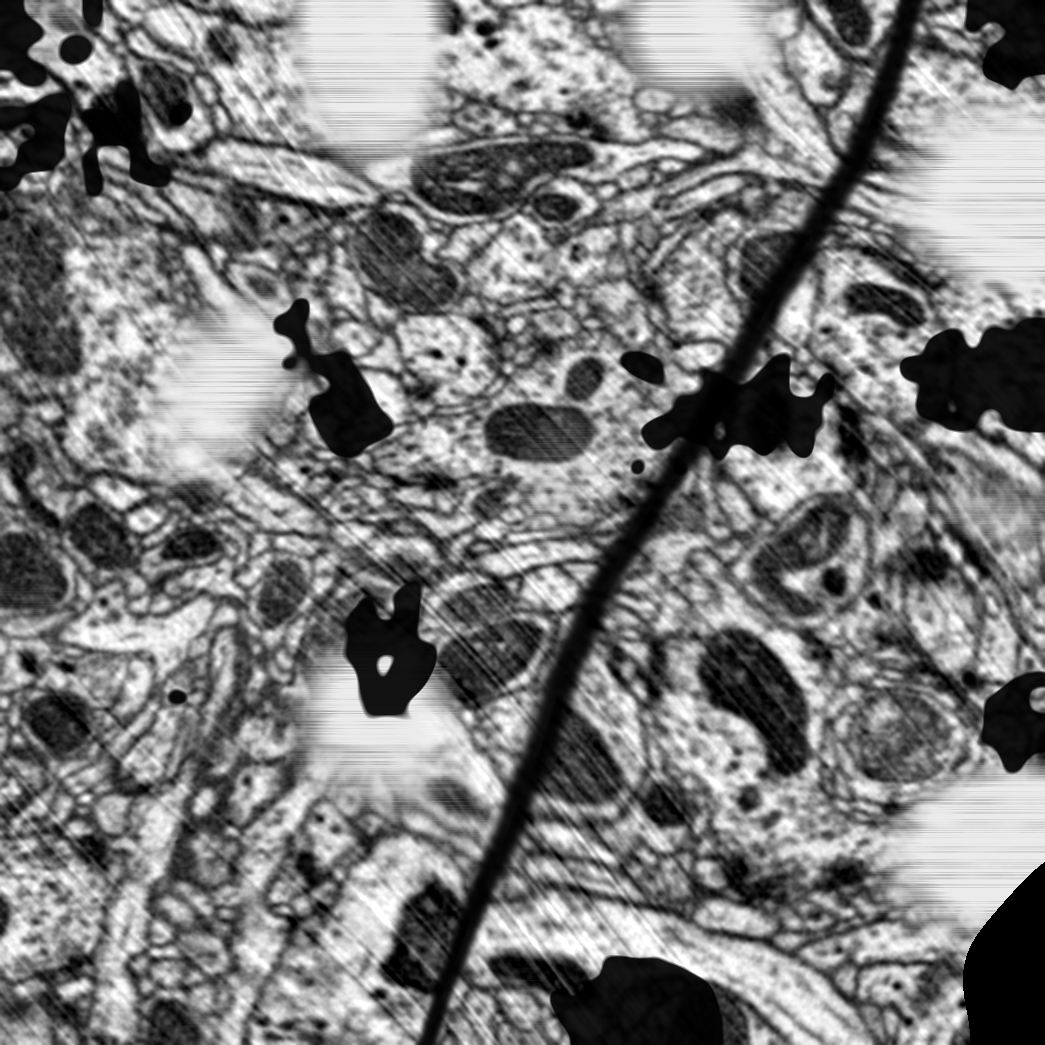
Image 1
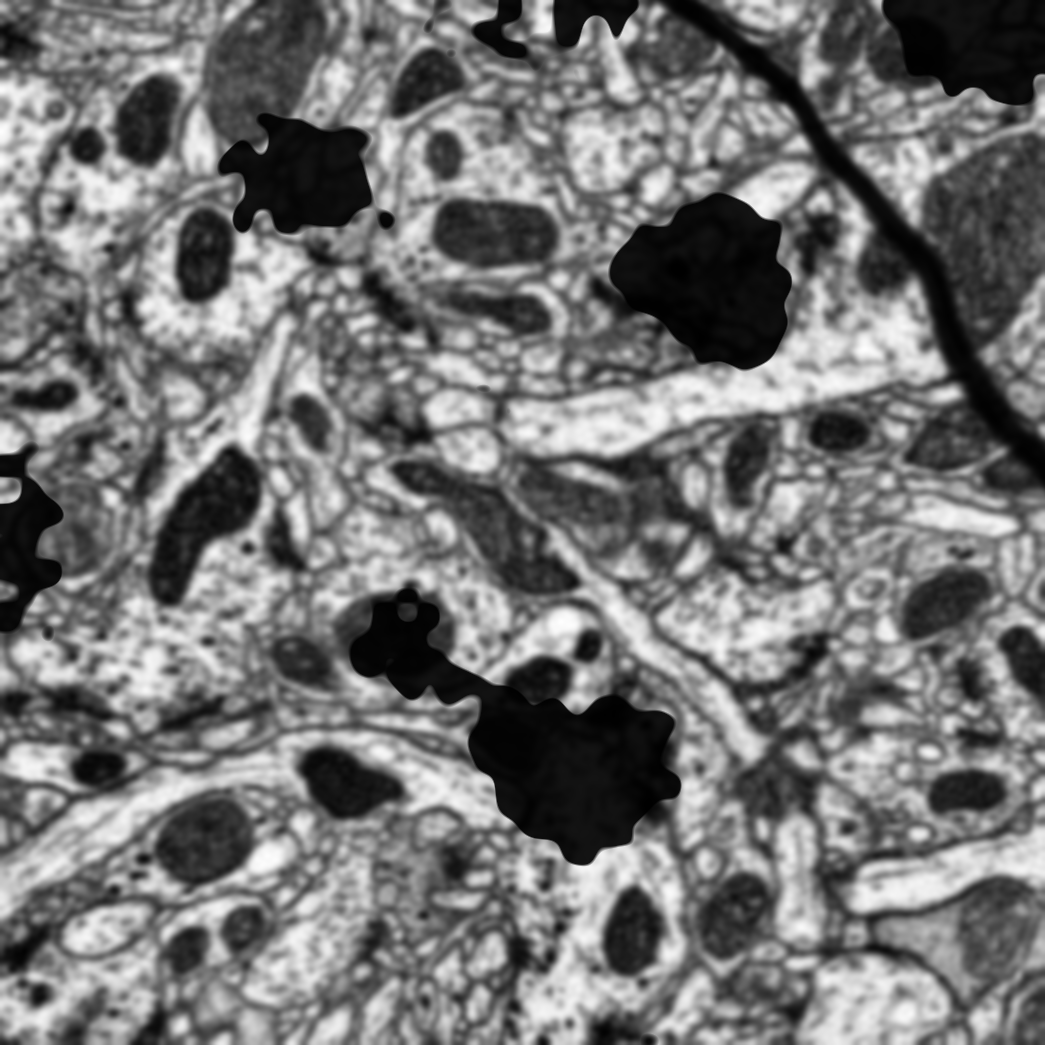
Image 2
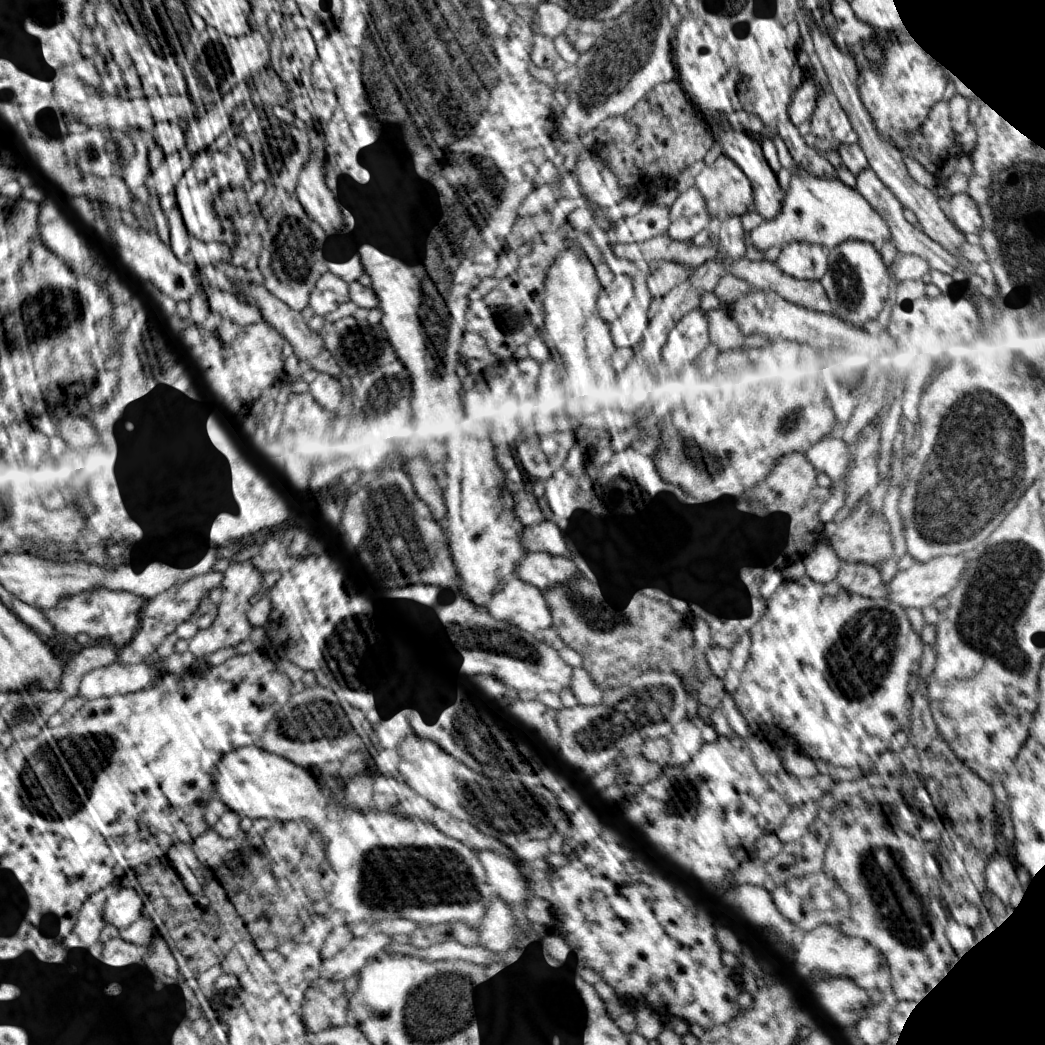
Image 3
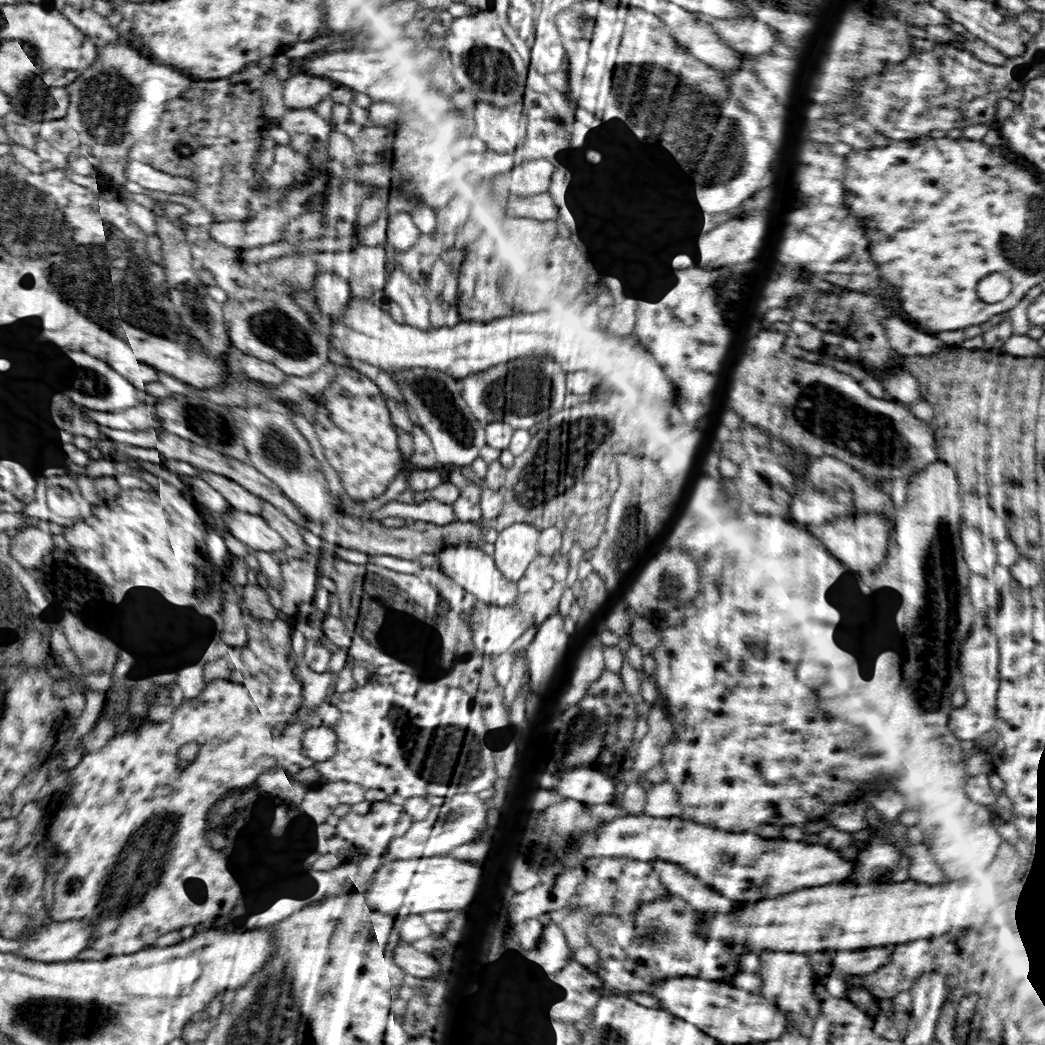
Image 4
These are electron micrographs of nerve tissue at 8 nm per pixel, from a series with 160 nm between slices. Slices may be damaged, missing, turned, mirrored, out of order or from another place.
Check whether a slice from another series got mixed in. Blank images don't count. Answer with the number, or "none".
none

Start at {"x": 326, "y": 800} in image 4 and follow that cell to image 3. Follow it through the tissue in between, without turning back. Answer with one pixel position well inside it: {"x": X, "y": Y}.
{"x": 241, "y": 586}

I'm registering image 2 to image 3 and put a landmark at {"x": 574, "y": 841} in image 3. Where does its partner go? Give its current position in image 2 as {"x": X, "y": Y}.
{"x": 260, "y": 665}

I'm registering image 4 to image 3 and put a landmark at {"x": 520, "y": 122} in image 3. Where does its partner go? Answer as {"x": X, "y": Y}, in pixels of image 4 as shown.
{"x": 85, "y": 206}

